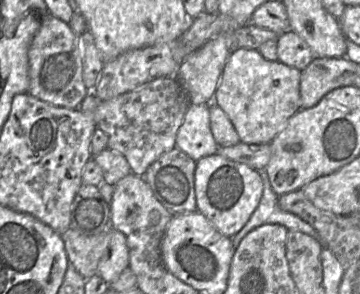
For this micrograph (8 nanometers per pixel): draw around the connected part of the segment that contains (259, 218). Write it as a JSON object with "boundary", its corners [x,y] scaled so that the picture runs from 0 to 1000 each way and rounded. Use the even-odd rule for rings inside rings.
{"boundary":[[[739,575],[714,578],[731,616],[731,660],[722,690],[681,769],[642,816],[650,847],[675,806],[703,779],[736,762],[775,762],[800,782],[833,786],[889,820],[881,786],[850,752],[811,724],[786,718],[772,694],[775,667],[758,650]]]}

